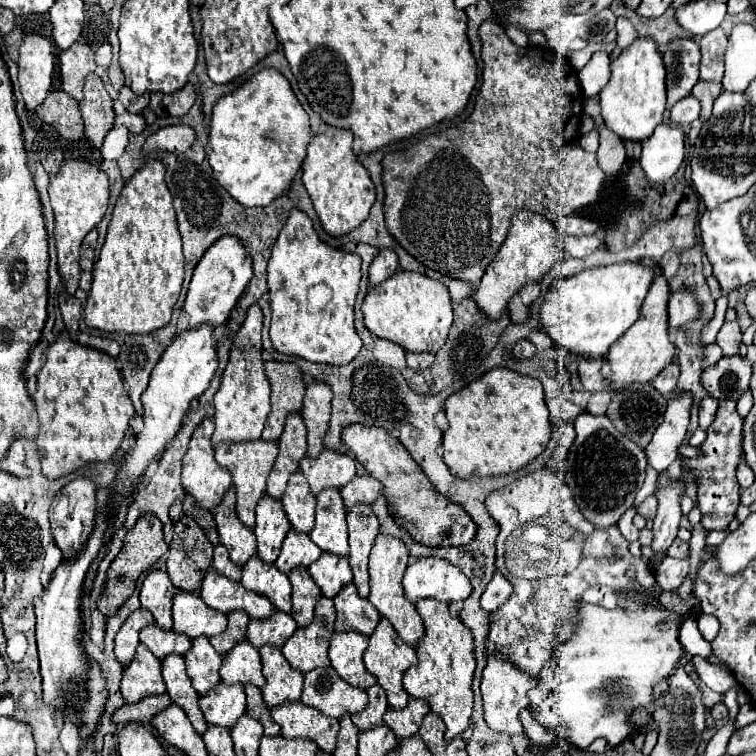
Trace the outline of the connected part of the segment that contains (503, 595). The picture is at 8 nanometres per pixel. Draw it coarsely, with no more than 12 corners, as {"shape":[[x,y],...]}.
{"shape":[[495,573],[481,609],[493,613],[511,595],[511,583]]}

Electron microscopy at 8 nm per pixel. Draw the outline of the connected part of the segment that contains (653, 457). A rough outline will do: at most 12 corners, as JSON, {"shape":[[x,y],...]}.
{"shape":[[685,391],[667,401],[665,419],[645,447],[653,469],[677,459],[687,435],[693,397]]}

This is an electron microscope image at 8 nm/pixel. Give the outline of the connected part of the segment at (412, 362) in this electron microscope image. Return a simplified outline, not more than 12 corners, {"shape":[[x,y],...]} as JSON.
{"shape":[[407,353],[407,367],[427,369],[433,353]]}

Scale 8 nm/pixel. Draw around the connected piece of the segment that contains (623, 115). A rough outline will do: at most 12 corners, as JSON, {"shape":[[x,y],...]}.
{"shape":[[653,37],[611,61],[605,125],[643,141],[665,119],[665,63]]}

